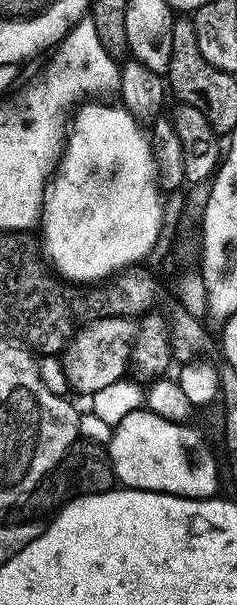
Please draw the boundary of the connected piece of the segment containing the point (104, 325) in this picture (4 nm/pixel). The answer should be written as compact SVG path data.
M97 317L90 325L82 324L70 337L68 345L63 350L65 357L65 377L69 385L77 393L92 395L111 383L122 380L126 376L129 367L129 356L132 351L132 343L136 337L138 326L127 317Z

